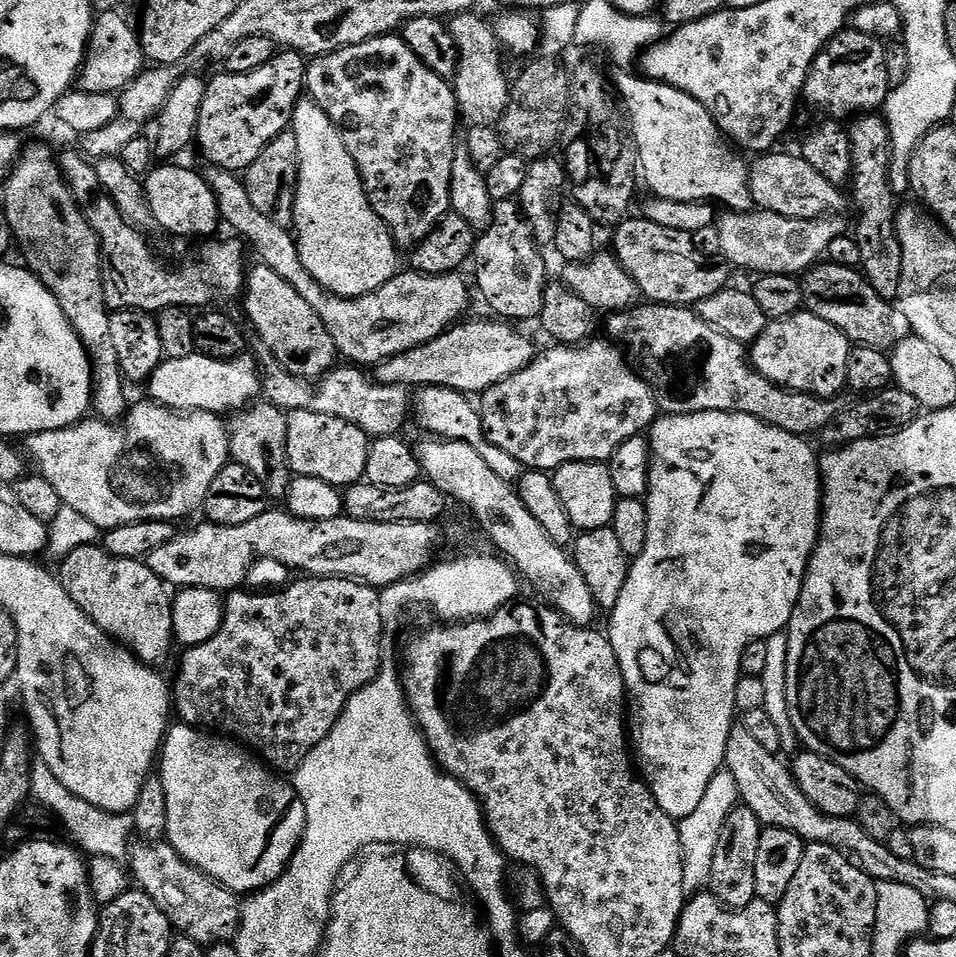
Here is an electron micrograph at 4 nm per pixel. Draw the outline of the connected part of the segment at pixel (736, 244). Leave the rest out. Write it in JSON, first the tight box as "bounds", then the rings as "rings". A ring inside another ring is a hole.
{"bounds":[718,209,845,276],"rings":[[[764,209],[749,212],[727,211],[718,222],[718,236],[728,244],[727,259],[733,267],[774,275],[798,276],[815,267],[830,246],[845,232],[840,216],[794,219]]]}

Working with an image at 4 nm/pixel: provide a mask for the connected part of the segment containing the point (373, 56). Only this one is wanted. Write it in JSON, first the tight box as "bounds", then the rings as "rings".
{"bounds":[306,34,458,249],"rings":[[[389,34],[315,57],[306,68],[306,92],[340,129],[346,150],[350,150],[364,180],[370,206],[392,231],[393,240],[401,249],[415,249],[451,209],[451,166],[458,143],[453,85],[432,73],[399,35]]]}

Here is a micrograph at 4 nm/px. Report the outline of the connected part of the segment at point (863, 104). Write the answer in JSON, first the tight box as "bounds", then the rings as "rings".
{"bounds":[802,30,890,118],"rings":[[[845,30],[839,32],[833,40],[831,40],[824,49],[823,52],[818,54],[818,58],[812,64],[812,72],[808,76],[808,81],[804,84],[804,91],[802,93],[803,99],[805,101],[809,100],[812,104],[817,104],[818,107],[821,108],[822,111],[828,112],[829,117],[832,118],[843,118],[842,116],[848,115],[848,118],[856,118],[861,114],[876,114],[881,111],[884,107],[884,103],[886,102],[886,98],[888,97],[890,91],[890,85],[887,78],[887,66],[886,66],[886,52],[885,52],[885,41],[878,37],[871,36],[870,34],[860,33],[855,30]]]}

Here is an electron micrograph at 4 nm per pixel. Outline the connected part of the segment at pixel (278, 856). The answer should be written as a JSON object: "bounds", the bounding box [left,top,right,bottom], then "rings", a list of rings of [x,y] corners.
{"bounds":[158,723,304,894],"rings":[[[173,723],[158,756],[158,775],[162,790],[166,790],[166,840],[187,864],[193,864],[211,880],[217,880],[237,894],[255,894],[286,871],[304,836],[304,803],[289,781],[287,784],[279,780],[276,777],[279,775],[245,745],[208,730],[193,728],[191,724]]]}

